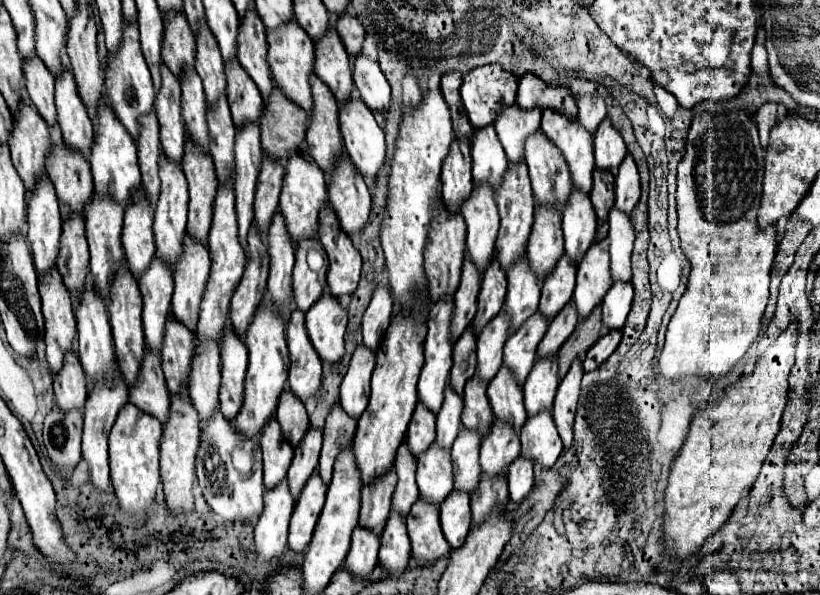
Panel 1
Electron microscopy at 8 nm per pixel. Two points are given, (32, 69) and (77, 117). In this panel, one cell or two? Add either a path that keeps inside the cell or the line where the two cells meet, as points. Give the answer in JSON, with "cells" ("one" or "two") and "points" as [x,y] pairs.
{"cells":"two","points":[[55,77],[54,97],[57,109],[58,124]]}

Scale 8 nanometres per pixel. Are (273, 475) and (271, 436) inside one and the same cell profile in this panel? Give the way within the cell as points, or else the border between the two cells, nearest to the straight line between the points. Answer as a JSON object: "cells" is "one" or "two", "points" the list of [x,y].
{"cells":"one","points":[[267,456]]}

